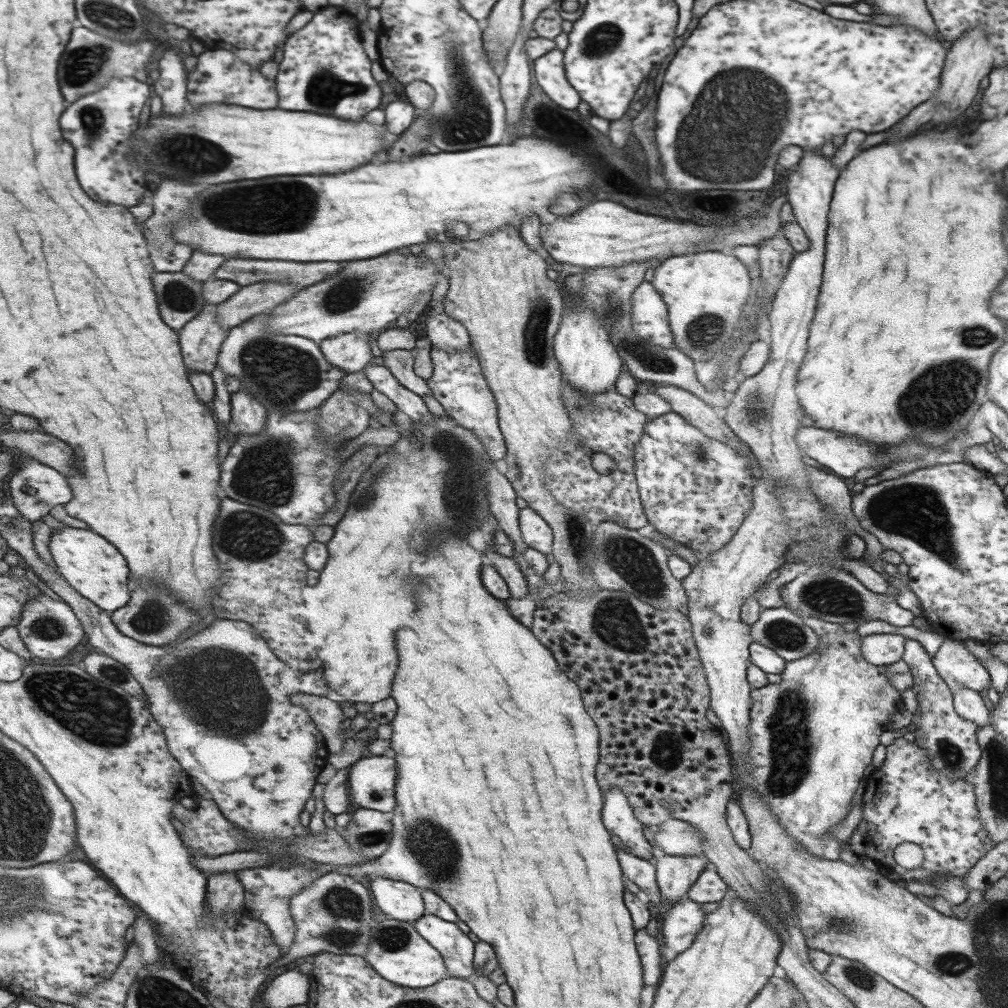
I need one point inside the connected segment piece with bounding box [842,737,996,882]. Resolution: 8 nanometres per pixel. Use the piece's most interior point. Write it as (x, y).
(906, 800)

